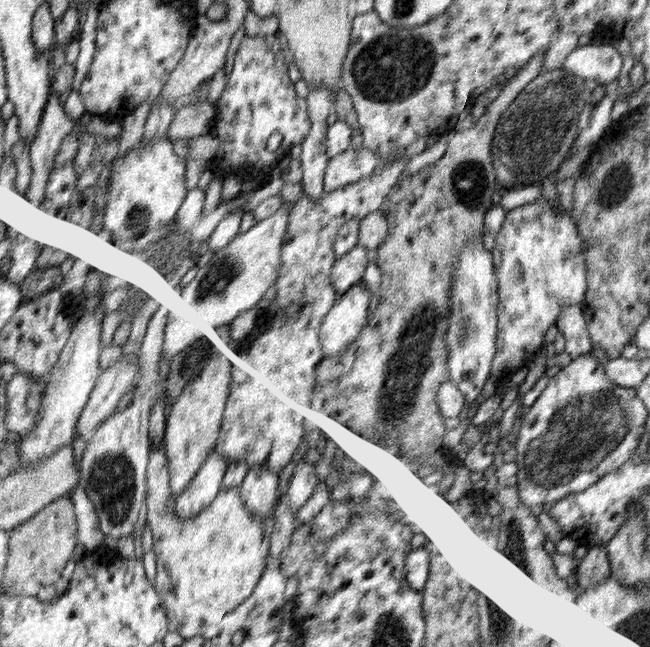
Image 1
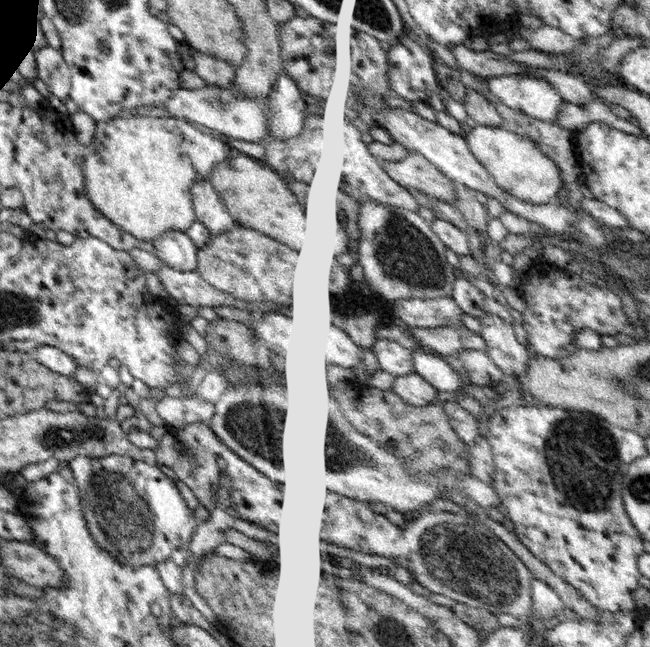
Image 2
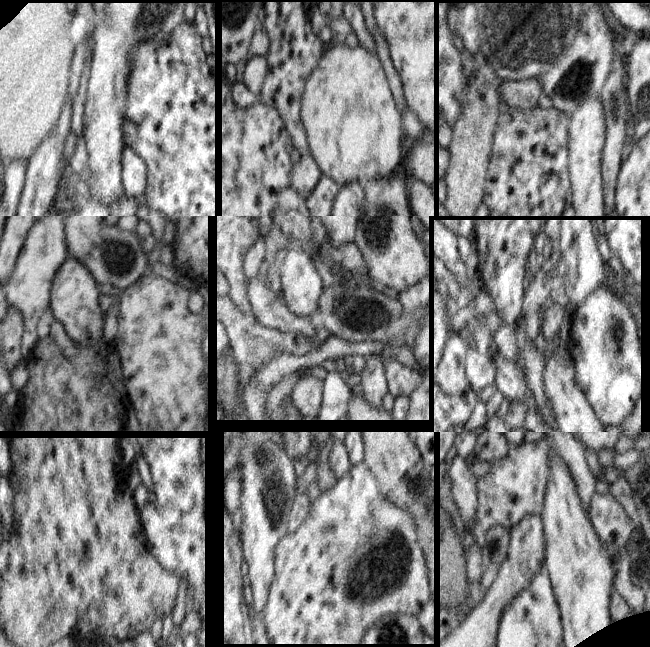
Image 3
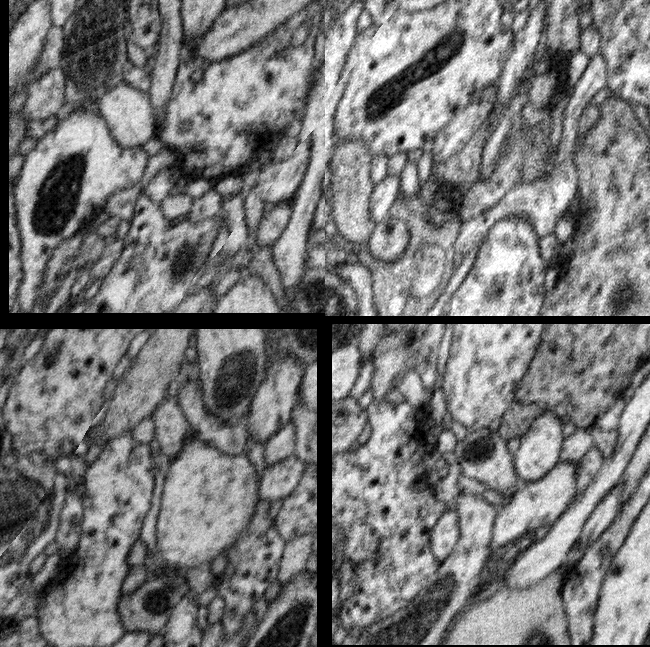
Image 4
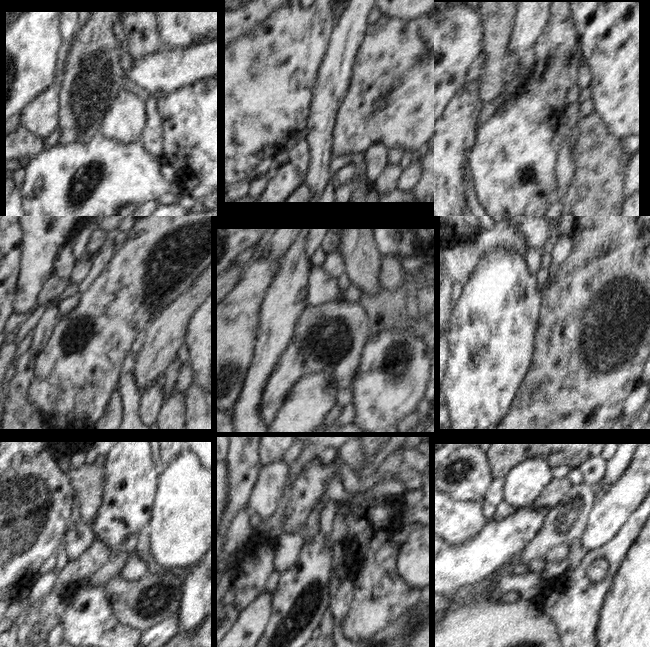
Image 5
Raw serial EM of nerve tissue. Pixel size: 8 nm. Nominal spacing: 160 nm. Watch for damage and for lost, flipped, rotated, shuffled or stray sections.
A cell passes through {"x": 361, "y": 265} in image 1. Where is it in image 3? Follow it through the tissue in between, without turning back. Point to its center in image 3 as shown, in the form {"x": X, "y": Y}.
{"x": 336, "y": 392}

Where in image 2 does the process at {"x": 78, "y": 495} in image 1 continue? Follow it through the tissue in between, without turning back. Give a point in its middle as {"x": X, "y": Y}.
{"x": 217, "y": 72}

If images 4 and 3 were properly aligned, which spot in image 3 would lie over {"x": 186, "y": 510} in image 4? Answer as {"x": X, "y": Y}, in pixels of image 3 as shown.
{"x": 366, "y": 100}

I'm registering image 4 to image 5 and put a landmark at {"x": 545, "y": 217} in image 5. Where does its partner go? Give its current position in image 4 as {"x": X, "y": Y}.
{"x": 552, "y": 203}

